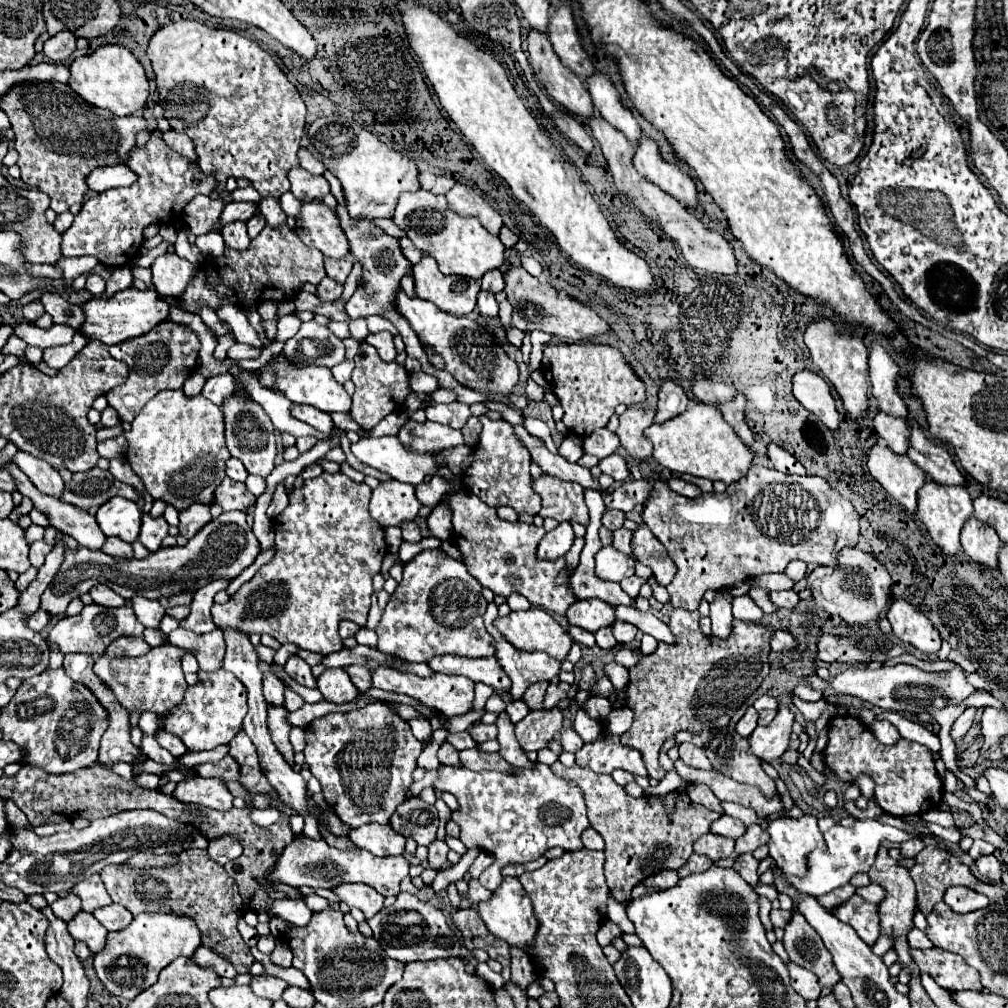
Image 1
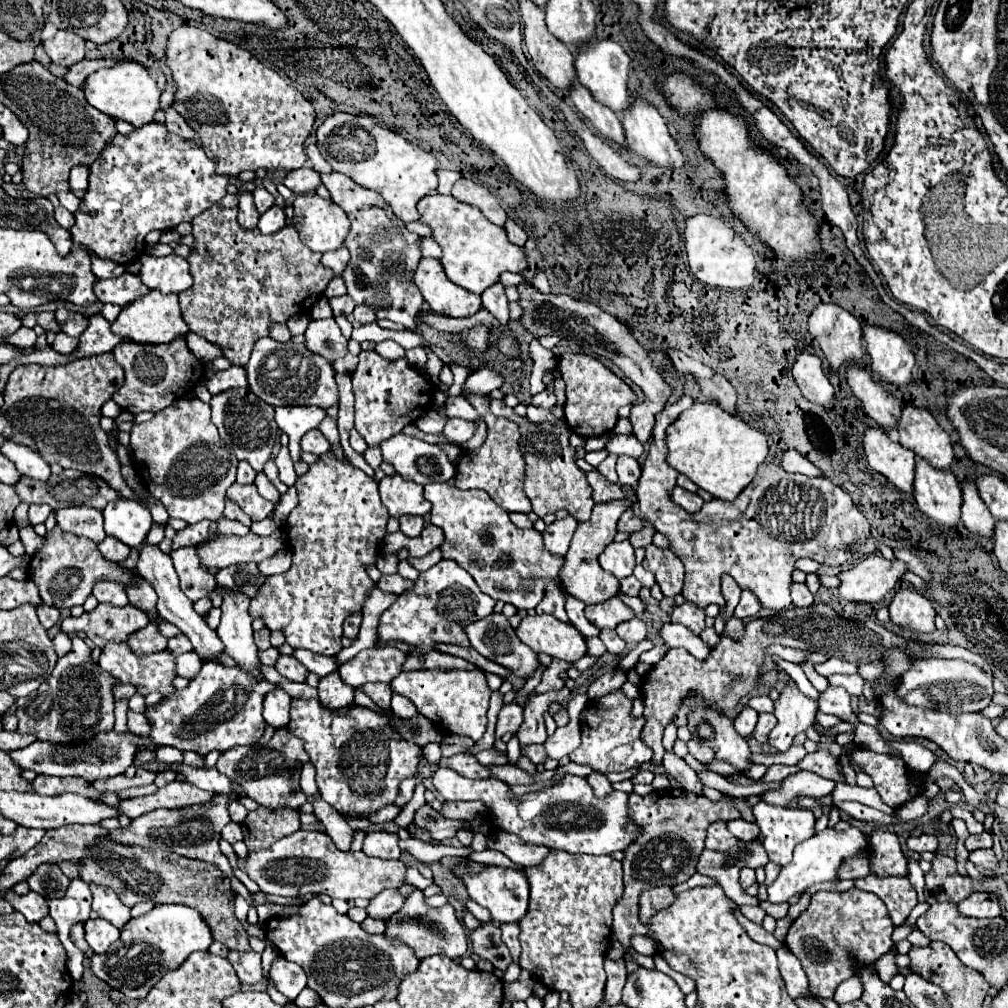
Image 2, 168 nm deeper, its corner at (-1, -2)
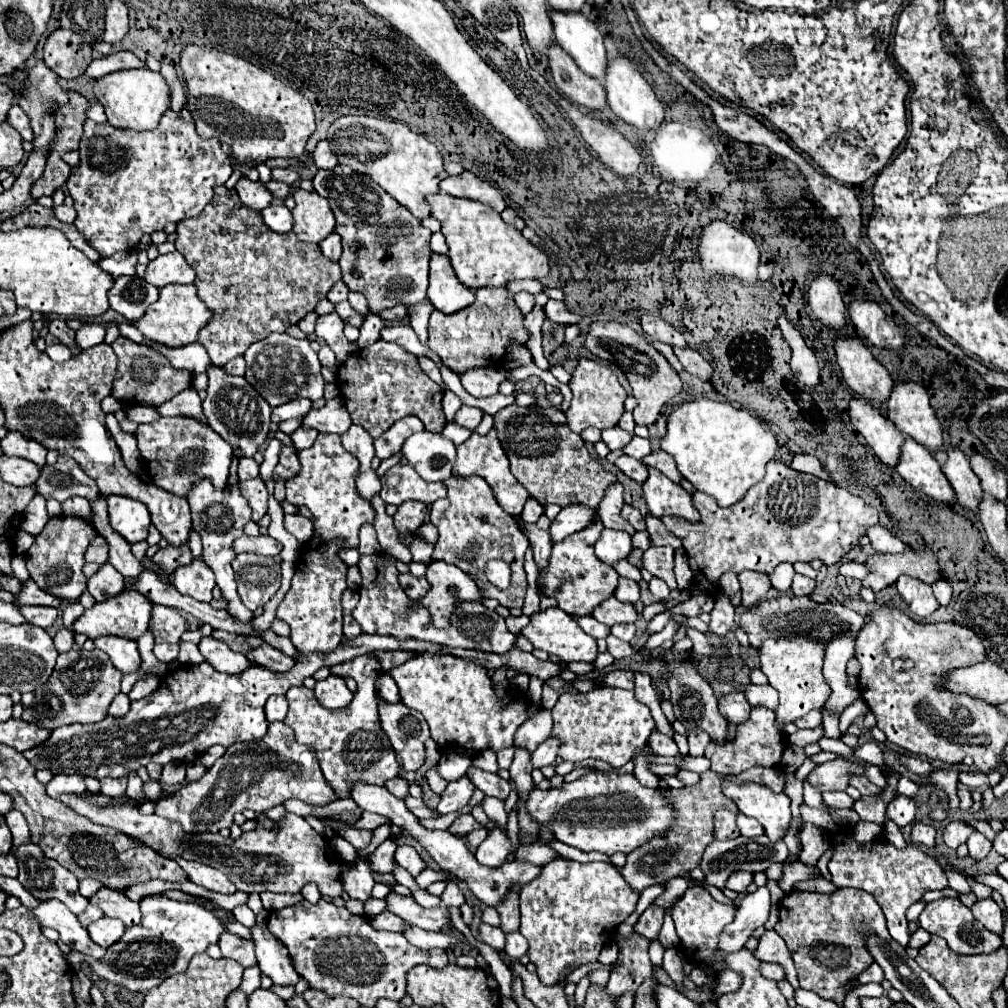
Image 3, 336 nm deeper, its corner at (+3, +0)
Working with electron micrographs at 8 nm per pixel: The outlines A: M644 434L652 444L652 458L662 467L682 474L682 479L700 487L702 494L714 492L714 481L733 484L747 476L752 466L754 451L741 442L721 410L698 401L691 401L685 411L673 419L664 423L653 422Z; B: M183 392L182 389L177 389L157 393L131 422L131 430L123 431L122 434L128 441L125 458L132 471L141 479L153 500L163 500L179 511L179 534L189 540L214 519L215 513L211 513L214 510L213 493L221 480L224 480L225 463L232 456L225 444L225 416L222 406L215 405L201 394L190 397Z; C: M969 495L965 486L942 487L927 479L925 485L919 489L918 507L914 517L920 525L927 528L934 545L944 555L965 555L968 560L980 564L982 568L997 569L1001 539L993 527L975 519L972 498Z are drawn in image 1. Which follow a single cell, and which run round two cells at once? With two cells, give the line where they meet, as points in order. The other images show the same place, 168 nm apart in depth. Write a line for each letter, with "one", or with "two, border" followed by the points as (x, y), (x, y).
A: two, border (682, 474), (688, 473), (708, 478), (712, 482)
B: two, border (212, 506), (203, 503), (192, 503), (179, 512)
C: two, border (973, 516), (962, 526), (959, 533), (963, 554)

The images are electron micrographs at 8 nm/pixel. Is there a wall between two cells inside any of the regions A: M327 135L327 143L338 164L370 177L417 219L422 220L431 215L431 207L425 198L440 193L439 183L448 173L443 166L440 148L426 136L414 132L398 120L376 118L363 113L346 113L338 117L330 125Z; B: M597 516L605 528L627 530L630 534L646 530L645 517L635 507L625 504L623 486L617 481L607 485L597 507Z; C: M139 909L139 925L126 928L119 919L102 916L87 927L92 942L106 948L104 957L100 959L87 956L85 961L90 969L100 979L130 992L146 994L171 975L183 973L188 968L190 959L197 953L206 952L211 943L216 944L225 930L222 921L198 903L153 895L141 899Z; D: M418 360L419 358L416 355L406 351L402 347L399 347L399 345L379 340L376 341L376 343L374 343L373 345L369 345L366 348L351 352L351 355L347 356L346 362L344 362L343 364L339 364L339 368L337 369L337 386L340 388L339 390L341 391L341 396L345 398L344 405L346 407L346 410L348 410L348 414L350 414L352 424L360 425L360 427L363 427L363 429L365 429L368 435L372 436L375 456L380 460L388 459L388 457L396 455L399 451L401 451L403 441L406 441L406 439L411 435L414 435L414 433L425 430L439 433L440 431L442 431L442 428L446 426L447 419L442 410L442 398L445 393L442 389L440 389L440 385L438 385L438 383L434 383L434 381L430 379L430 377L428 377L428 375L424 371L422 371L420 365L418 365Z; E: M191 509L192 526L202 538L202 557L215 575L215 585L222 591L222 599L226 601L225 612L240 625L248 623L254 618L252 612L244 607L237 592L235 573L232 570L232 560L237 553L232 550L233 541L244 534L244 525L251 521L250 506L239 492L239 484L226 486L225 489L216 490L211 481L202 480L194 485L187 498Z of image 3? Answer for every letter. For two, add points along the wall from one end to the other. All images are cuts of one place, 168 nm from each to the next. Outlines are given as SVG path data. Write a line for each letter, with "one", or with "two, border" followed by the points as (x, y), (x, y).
A: one
B: two, border (625, 504), (620, 509), (620, 515), (635, 531)
C: two, border (126, 928), (121, 936), (106, 948)
D: two, border (425, 429), (416, 416), (409, 414), (396, 420), (373, 439)
E: one

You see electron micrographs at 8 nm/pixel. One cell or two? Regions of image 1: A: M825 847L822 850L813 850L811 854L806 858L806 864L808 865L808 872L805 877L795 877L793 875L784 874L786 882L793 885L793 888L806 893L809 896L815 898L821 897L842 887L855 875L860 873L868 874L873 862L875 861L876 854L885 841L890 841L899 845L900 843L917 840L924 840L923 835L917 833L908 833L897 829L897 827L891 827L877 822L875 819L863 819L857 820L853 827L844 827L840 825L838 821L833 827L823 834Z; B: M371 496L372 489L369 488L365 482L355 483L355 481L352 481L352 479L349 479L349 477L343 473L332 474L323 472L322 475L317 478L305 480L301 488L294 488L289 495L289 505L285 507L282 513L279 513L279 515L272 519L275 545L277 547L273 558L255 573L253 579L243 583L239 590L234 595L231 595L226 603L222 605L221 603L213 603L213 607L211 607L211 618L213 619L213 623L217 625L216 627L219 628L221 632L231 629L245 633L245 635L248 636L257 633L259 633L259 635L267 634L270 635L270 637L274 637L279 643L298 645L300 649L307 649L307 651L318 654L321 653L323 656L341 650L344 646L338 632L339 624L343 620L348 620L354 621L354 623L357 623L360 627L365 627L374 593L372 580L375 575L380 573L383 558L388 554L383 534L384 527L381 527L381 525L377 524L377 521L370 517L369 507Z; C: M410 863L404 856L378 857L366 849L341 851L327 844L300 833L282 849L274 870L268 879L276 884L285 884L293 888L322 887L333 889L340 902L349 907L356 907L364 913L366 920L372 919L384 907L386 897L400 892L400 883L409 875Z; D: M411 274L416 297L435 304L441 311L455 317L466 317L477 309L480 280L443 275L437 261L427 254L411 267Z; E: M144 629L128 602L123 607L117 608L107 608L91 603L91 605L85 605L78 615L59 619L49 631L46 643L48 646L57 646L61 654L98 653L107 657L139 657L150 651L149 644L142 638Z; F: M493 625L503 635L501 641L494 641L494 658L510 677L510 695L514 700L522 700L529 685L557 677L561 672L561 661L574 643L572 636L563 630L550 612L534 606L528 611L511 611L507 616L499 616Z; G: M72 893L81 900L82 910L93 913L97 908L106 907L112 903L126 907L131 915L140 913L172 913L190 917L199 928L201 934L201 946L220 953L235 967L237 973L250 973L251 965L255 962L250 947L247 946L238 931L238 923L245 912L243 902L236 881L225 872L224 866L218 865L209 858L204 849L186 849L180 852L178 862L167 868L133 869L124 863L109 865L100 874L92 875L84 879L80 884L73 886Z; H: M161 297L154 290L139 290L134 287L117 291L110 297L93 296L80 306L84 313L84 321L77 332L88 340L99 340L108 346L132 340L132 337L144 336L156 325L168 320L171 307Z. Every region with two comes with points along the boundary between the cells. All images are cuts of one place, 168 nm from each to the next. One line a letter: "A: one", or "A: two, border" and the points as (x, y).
A: one
B: one
C: two, border (333, 889), (341, 883), (363, 883), (368, 884), (385, 897)
D: one
E: two, border (141, 637), (118, 636), (101, 653)
F: two, border (503, 638), (516, 648), (528, 652), (542, 651), (560, 662)
G: two, border (100, 874), (99, 876), (112, 902)
H: one

